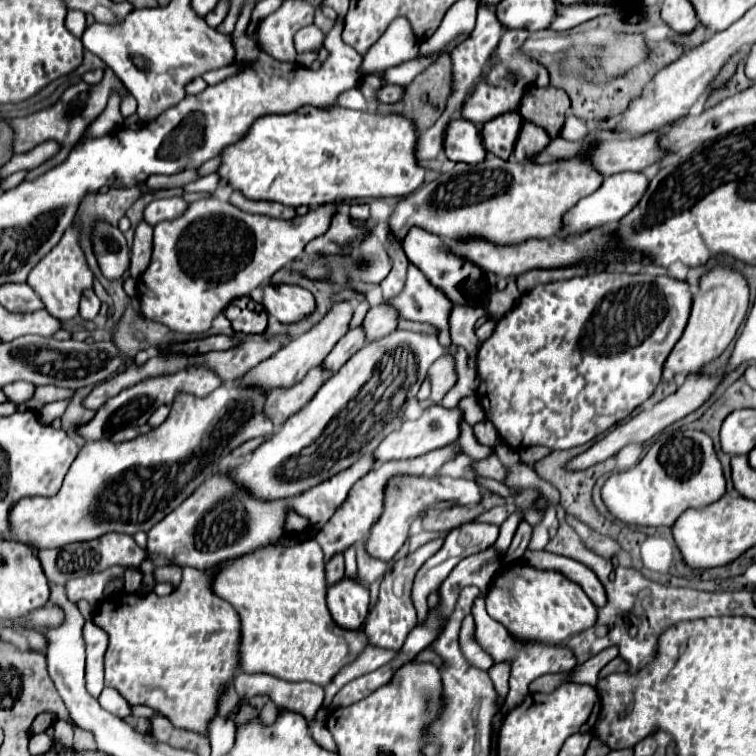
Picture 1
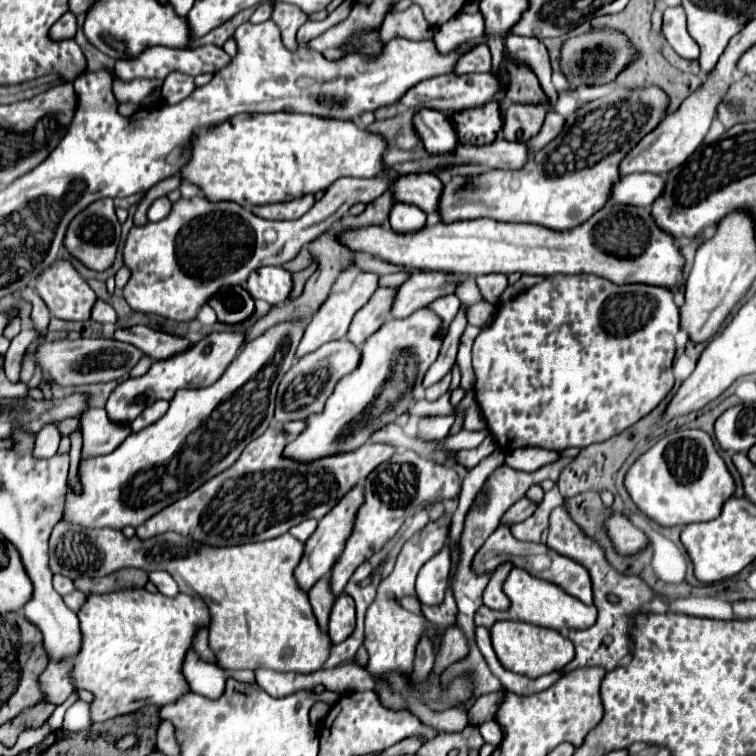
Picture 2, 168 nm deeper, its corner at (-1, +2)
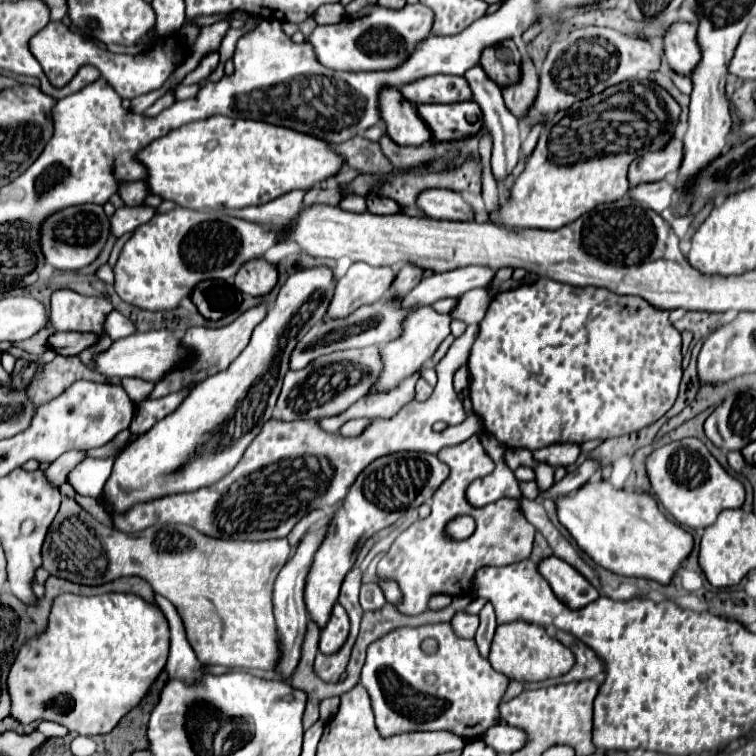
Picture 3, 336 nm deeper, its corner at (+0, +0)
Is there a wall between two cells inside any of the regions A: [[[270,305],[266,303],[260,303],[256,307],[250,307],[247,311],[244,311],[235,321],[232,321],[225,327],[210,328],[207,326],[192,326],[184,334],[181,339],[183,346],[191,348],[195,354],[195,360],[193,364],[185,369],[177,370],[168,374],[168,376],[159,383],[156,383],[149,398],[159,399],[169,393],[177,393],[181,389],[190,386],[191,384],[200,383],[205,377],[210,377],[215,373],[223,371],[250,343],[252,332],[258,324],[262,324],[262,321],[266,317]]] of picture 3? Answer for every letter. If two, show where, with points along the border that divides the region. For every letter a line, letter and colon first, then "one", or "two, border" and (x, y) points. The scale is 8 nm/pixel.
A: one

